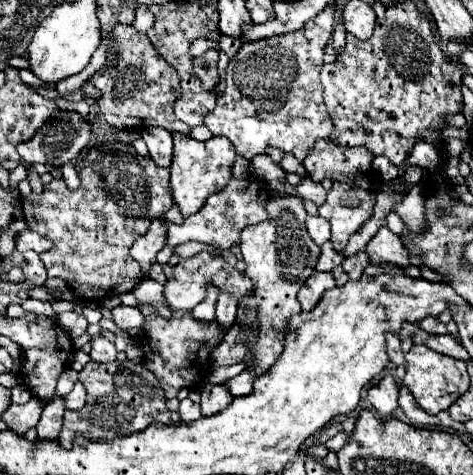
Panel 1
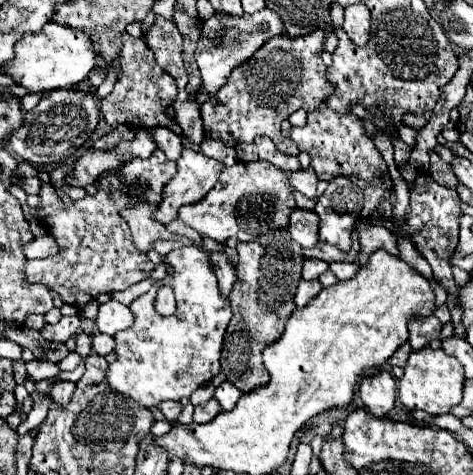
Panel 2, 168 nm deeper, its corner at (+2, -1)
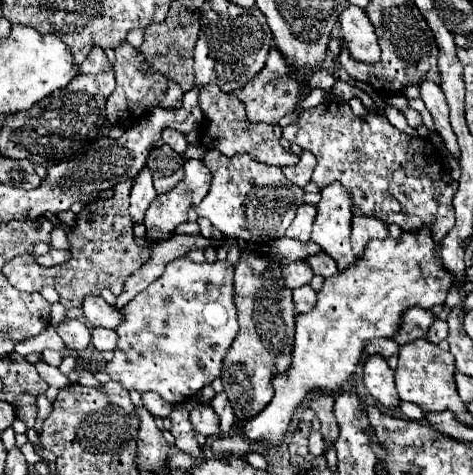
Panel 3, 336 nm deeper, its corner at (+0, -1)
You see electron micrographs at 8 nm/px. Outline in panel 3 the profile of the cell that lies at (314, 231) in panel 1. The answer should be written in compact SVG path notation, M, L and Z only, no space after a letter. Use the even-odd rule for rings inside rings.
M303 203L297 209L297 215L295 215L293 223L285 231L285 237L297 239L297 241L309 241L309 237L311 237L311 225L315 221L315 215L317 215L317 209L313 205L305 205Z

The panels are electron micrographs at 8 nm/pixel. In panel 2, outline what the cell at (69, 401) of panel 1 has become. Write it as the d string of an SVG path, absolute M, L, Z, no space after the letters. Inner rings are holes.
M57 381L55 387L51 389L51 397L57 405L67 405L69 399L73 397L73 391L75 391L75 383L71 381Z

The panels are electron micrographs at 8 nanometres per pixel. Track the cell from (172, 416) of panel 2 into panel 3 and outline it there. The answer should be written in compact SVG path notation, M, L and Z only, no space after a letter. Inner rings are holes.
M149 391L149 393L143 393L141 395L143 397L143 405L151 411L151 415L155 415L155 417L167 417L169 413L171 413L171 409L173 409L173 405L167 405L167 401L163 401L157 393L153 393L153 391Z

